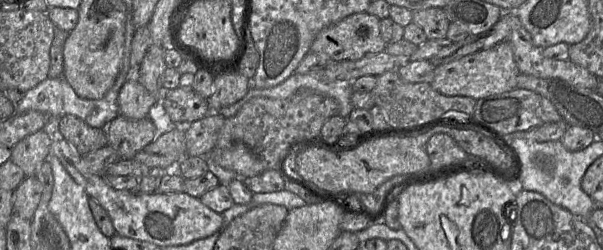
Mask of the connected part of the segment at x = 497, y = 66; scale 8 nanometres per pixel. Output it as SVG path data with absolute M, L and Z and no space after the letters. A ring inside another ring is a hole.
M506 40L488 49L437 65L430 84L434 90L445 96L467 96L478 100L515 89L519 74L513 47L510 41Z

